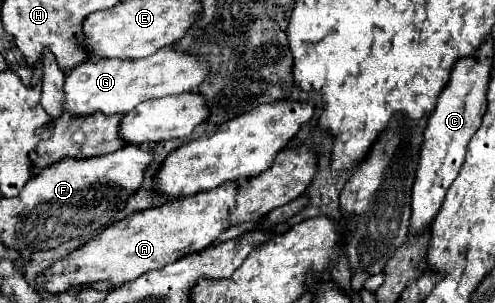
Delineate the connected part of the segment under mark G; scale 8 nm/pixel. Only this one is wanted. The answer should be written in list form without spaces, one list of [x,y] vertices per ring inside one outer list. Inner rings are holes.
[[[163,48],[141,60],[87,60],[65,76],[65,112],[73,116],[87,116],[97,110],[103,114],[127,114],[127,110],[133,110],[139,102],[197,90],[205,78],[207,60],[195,58],[195,54],[183,54],[175,48]]]

